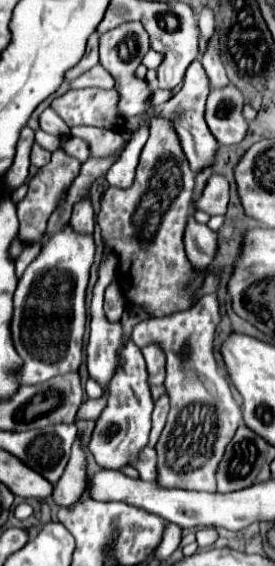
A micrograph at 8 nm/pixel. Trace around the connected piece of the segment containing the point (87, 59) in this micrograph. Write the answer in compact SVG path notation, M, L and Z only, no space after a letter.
M91 34L89 40L87 40L87 50L85 50L85 56L81 58L81 62L77 66L73 66L71 70L65 72L65 82L71 82L75 80L79 74L87 72L91 66L95 66L99 62L99 54L97 54L97 40L99 40L99 34Z

